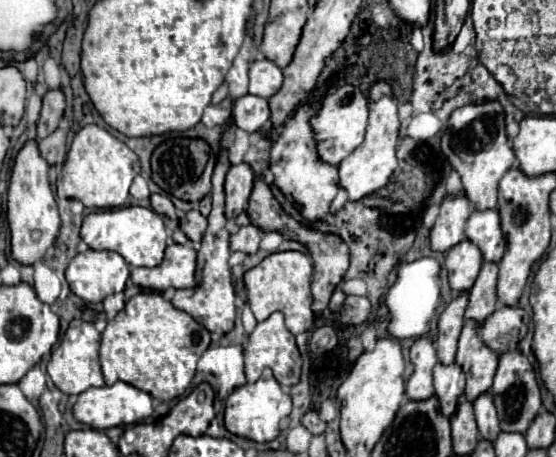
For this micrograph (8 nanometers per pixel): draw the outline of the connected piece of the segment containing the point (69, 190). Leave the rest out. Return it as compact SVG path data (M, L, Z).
M86 125L72 139L62 176L56 182L57 195L78 199L90 209L122 207L128 201L128 189L138 173L140 159L132 149L128 149L126 143L118 141L114 135L98 125Z

